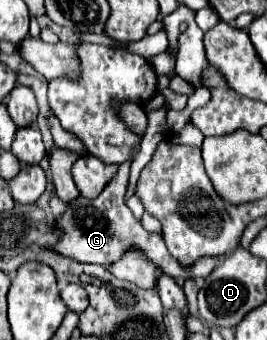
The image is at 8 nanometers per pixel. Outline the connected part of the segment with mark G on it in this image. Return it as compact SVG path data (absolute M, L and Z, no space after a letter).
M126 162L118 168L116 176L106 184L102 194L96 196L94 200L88 200L84 196L78 196L76 200L72 200L66 206L66 212L50 224L50 230L58 232L58 240L56 240L56 244L52 244L48 248L52 252L68 256L72 260L86 262L86 264L100 264L100 266L110 266L116 260L120 260L122 254L136 248L136 250L144 252L156 264L156 268L160 268L162 272L166 272L168 276L176 278L176 280L178 278L184 278L184 280L186 278L206 278L214 270L214 266L218 264L220 258L208 258L208 260L202 258L192 268L182 268L176 260L172 260L162 236L146 232L142 228L140 220L136 220L134 214L130 212L130 208L126 206L124 194L128 188L128 172L130 172L130 162Z

